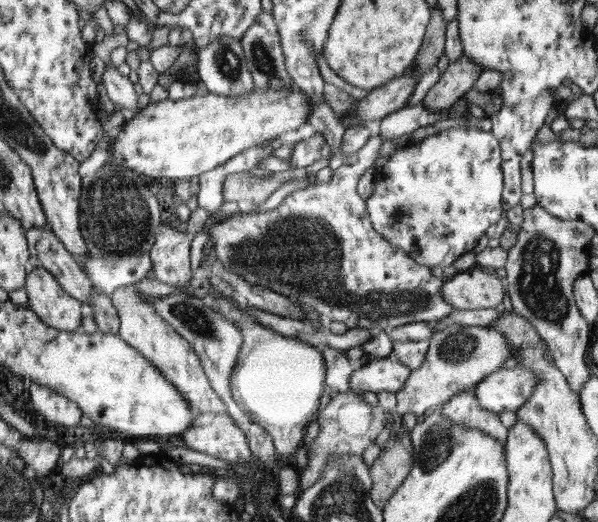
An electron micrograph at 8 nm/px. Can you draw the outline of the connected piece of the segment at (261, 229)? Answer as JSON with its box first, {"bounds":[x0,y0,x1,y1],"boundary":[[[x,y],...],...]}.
{"bounds":[208,135,454,335],"boundary":[[[374,135],[374,138],[370,137],[365,147],[362,147],[357,153],[345,156],[344,165],[333,171],[333,176],[330,177],[328,183],[322,183],[322,185],[315,183],[307,189],[298,189],[298,191],[288,195],[278,207],[272,210],[252,210],[243,214],[238,211],[236,214],[230,214],[228,218],[212,224],[208,231],[210,231],[210,240],[214,243],[213,248],[216,250],[216,258],[224,264],[223,267],[228,267],[228,269],[240,275],[248,283],[270,288],[272,291],[284,294],[295,303],[302,303],[306,307],[314,307],[314,311],[318,311],[326,323],[340,321],[340,323],[346,323],[349,328],[370,329],[374,335],[378,332],[389,334],[393,327],[398,327],[398,325],[404,325],[405,323],[438,322],[442,318],[446,318],[448,314],[454,313],[454,307],[450,307],[450,303],[446,303],[446,299],[442,299],[442,286],[445,285],[445,279],[434,276],[431,268],[425,266],[421,261],[414,260],[402,249],[396,248],[388,240],[383,239],[382,235],[373,227],[372,220],[369,218],[368,204],[358,195],[357,185],[359,178],[379,157],[382,145],[383,142],[380,137],[376,137],[376,135]]]}

